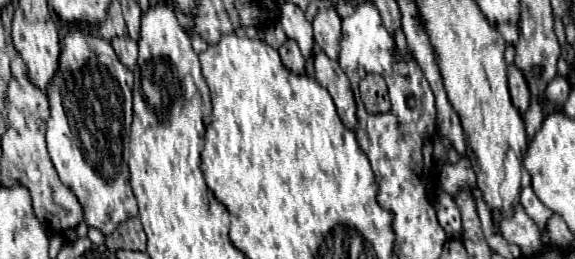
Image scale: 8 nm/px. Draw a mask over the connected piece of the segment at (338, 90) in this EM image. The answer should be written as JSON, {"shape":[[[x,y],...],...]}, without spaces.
{"shape":[[[324,52],[314,54],[314,68],[316,68],[316,80],[330,92],[344,126],[348,126],[348,130],[354,132],[358,124],[358,116],[356,116],[356,102],[352,96],[348,76],[338,66],[338,62],[330,60]]]}

